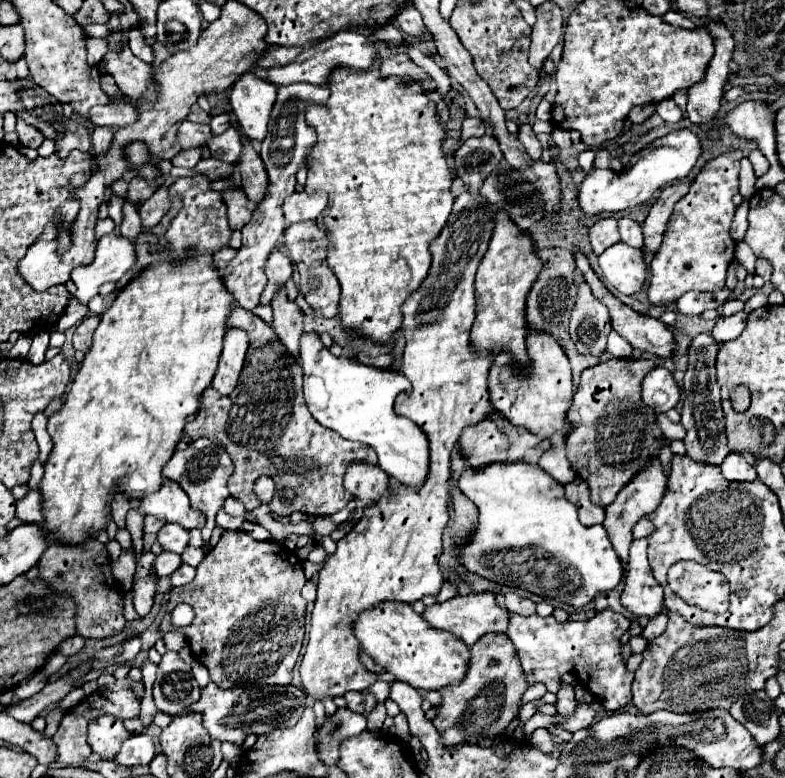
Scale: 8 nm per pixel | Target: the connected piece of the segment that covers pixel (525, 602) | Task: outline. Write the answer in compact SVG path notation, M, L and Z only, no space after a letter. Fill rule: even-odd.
M507 592L505 594L505 604L507 604L507 610L509 612L521 614L521 616L535 614L535 602L529 600L529 598L523 598L523 596L515 594L515 592Z

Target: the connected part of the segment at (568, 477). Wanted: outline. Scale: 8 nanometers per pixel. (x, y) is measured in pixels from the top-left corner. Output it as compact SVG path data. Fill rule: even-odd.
M551 436L551 450L543 452L539 458L539 468L551 474L559 484L567 484L575 478L575 472L571 470L567 458L565 458L565 438L563 436Z

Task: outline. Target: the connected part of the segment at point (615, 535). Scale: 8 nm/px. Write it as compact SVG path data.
M651 458L649 466L643 468L643 470L635 476L635 480L627 482L627 486L623 486L623 490L617 494L615 502L605 508L607 516L605 516L603 526L605 526L605 530L607 530L607 534L609 534L611 542L613 542L613 548L615 548L615 552L617 552L617 556L619 556L621 562L623 562L623 566L627 564L629 546L631 546L631 542L633 542L633 538L631 538L631 528L633 528L633 524L635 524L639 518L643 518L645 514L653 512L653 510L659 506L659 502L661 502L661 498L663 498L663 492L665 492L665 480L667 480L667 478L665 478L665 472L663 472L663 466L661 466L659 458Z

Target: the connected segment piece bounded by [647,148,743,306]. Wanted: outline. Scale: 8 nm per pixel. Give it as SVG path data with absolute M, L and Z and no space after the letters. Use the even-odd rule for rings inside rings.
M735 148L709 160L691 182L689 194L675 204L661 248L655 252L649 264L647 300L653 306L671 306L689 290L715 292L723 288L737 244L729 234L729 226L735 214L735 204L731 198L739 190L737 174L741 158L741 150Z

